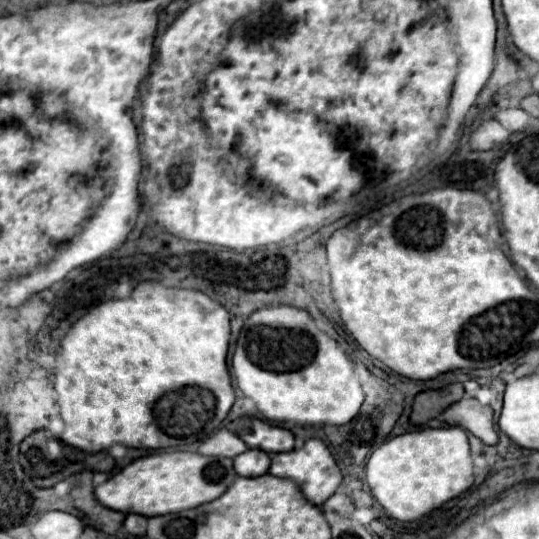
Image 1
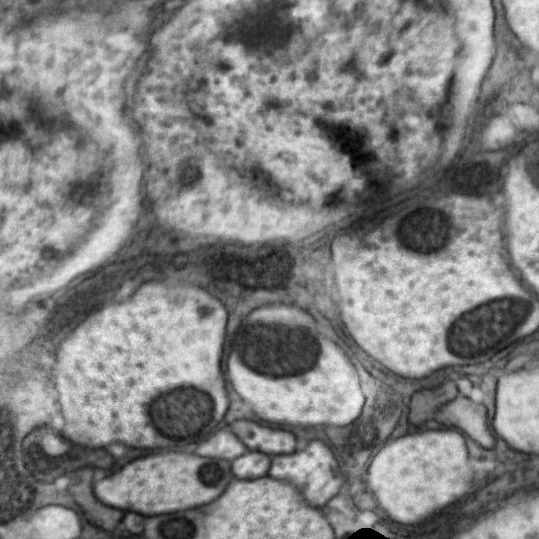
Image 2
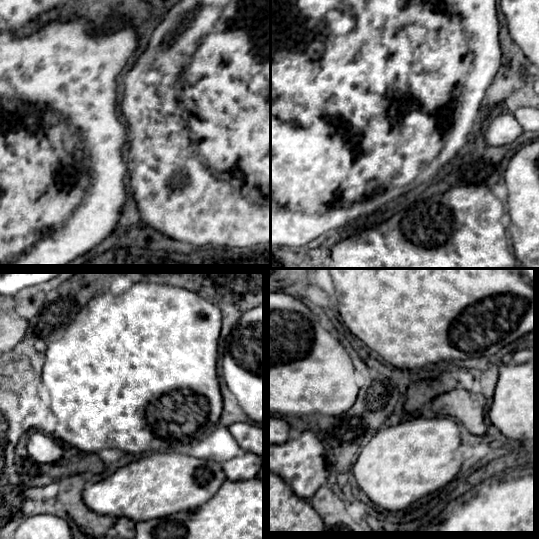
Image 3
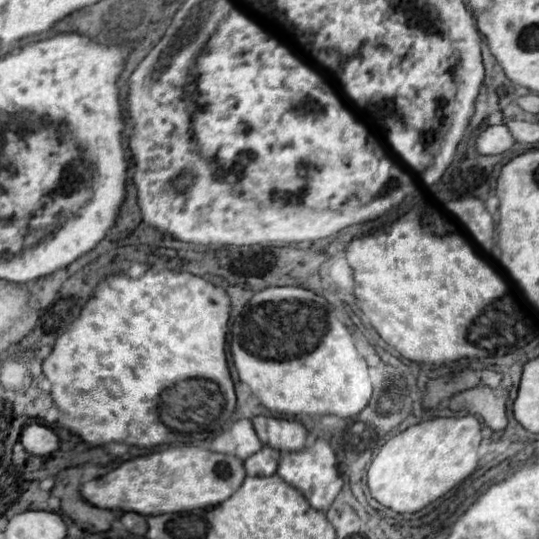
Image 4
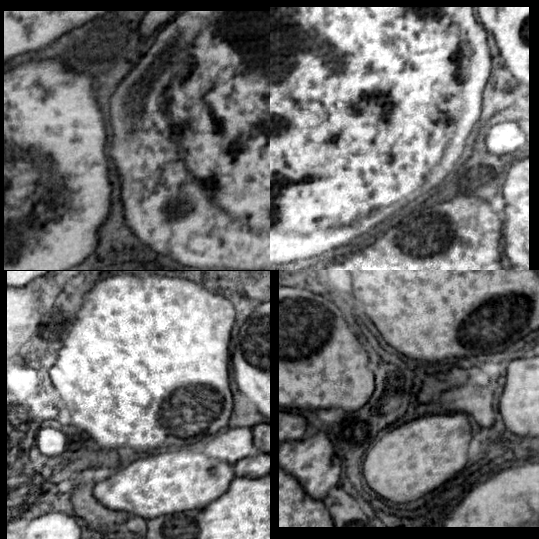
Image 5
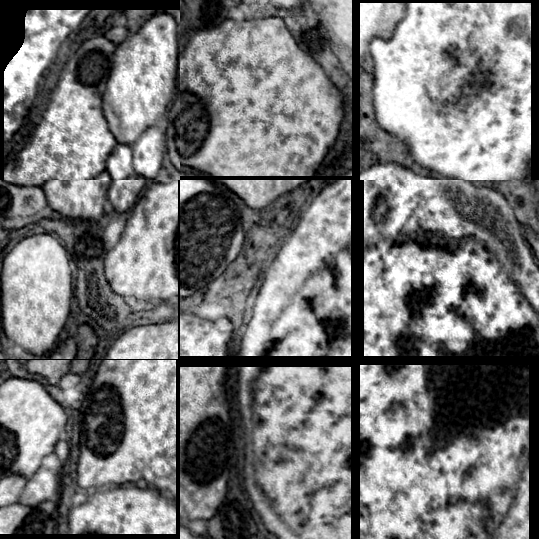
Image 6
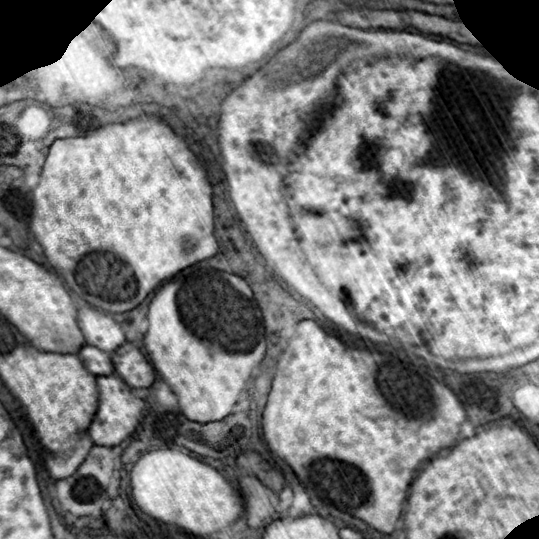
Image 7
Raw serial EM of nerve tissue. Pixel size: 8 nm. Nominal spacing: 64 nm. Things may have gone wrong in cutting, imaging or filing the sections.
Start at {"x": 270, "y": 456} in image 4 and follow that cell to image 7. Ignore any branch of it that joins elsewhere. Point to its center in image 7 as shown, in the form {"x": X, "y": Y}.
{"x": 98, "y": 363}

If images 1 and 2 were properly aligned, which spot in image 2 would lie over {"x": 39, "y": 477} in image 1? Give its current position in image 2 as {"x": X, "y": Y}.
{"x": 41, "y": 472}

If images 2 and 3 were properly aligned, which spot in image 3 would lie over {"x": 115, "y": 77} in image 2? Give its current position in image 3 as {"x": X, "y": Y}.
{"x": 117, "y": 74}

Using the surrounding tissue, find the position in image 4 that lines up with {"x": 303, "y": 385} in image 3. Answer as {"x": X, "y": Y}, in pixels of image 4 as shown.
{"x": 313, "y": 383}

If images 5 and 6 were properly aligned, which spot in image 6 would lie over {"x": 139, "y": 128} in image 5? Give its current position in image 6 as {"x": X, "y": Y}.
{"x": 464, "y": 215}

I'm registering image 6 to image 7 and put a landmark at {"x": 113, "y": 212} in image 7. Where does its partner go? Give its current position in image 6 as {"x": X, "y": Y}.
{"x": 246, "y": 101}

